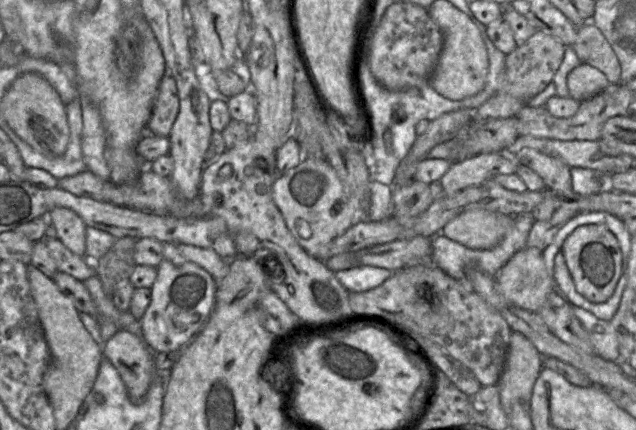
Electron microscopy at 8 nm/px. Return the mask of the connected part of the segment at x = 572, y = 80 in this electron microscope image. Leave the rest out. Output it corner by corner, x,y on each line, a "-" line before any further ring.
581,63
567,76
567,87
571,98
582,102
598,94
609,85
607,77
598,69

